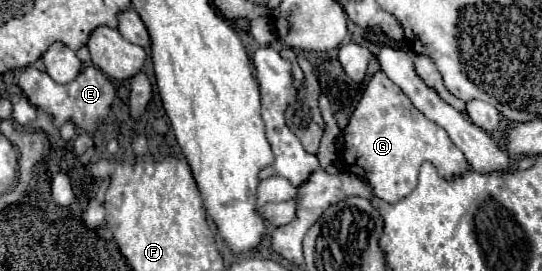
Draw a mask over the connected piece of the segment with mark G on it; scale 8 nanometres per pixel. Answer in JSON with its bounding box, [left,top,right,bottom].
[342,71,468,203]

